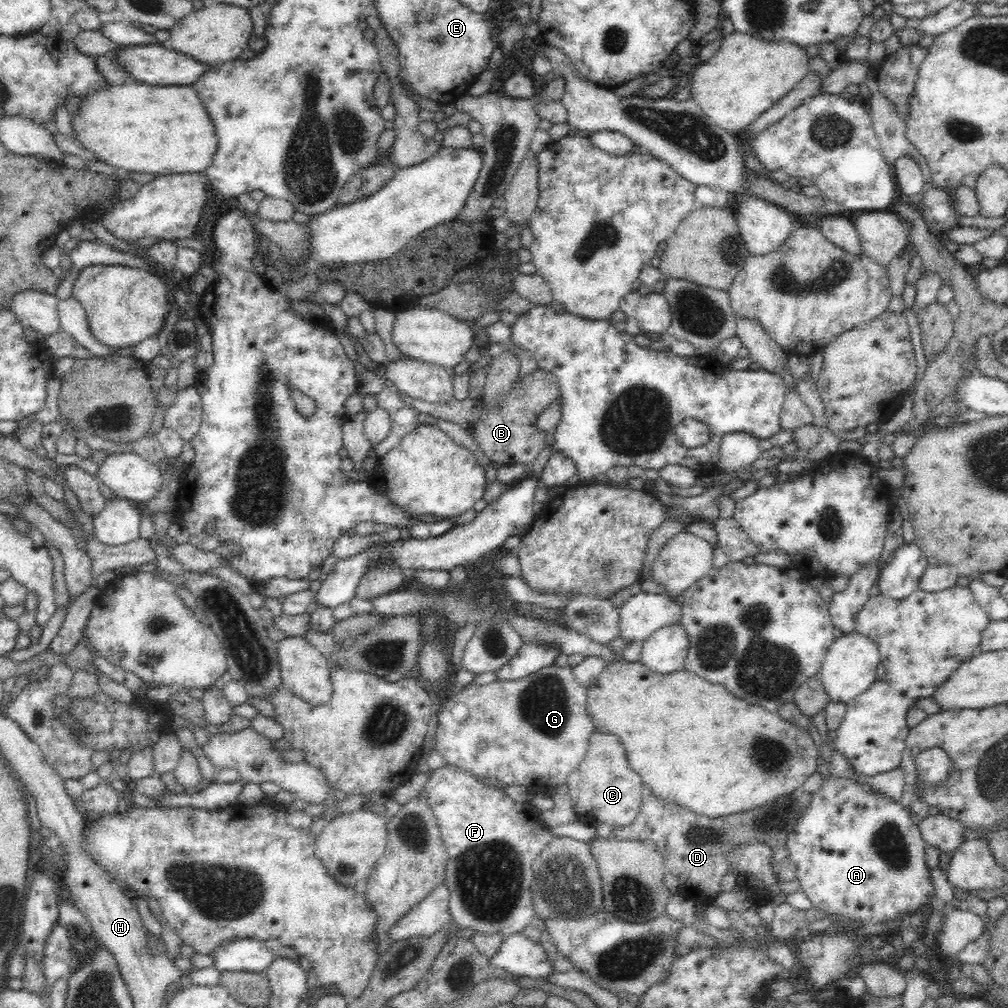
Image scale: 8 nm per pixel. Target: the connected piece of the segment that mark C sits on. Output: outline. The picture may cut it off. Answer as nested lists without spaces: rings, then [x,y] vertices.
[[[594,731],[589,738],[584,760],[569,774],[567,780],[570,796],[574,799],[577,812],[582,816],[592,816],[596,822],[605,822],[615,827],[626,827],[638,814],[642,802],[642,780],[628,766],[624,746],[618,737],[610,733]]]

